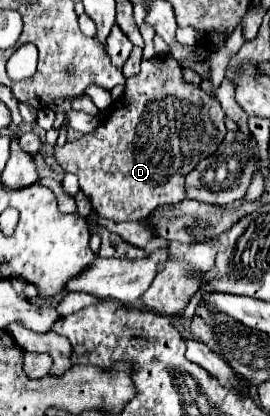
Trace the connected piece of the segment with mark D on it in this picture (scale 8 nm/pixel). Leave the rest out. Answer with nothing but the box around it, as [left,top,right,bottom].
[56,54,226,222]

